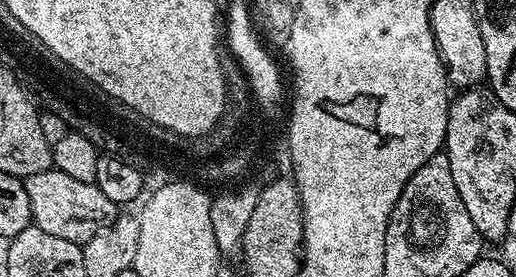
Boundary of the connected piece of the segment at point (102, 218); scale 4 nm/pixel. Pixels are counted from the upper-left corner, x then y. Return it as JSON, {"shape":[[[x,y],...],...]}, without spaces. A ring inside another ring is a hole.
{"shape":[[[55,167],[27,177],[24,185],[26,194],[30,194],[32,224],[46,230],[46,234],[54,234],[54,238],[66,238],[81,246],[101,228],[111,224],[118,212],[118,205],[110,202],[95,183],[79,181]]]}

